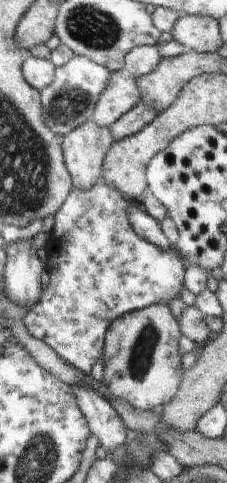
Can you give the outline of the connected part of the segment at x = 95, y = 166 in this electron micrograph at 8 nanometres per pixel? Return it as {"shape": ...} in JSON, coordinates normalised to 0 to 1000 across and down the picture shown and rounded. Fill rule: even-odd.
{"shape":[[[405,246],[273,284],[282,337],[326,389],[383,393],[445,371],[445,340],[507,286],[480,263],[427,261]]]}

